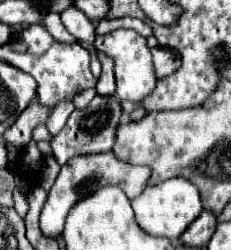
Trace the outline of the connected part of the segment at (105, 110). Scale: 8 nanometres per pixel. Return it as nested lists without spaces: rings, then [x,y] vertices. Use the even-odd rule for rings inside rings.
[[[96,94],[84,110],[74,110],[70,114],[66,126],[62,128],[62,132],[52,138],[50,144],[52,144],[56,162],[60,162],[60,166],[62,166],[72,156],[78,156],[78,154],[98,154],[98,152],[112,150],[112,146],[116,142],[116,128],[120,124],[120,116],[122,116],[122,106],[120,106],[120,100],[116,98],[116,94],[114,96]]]

